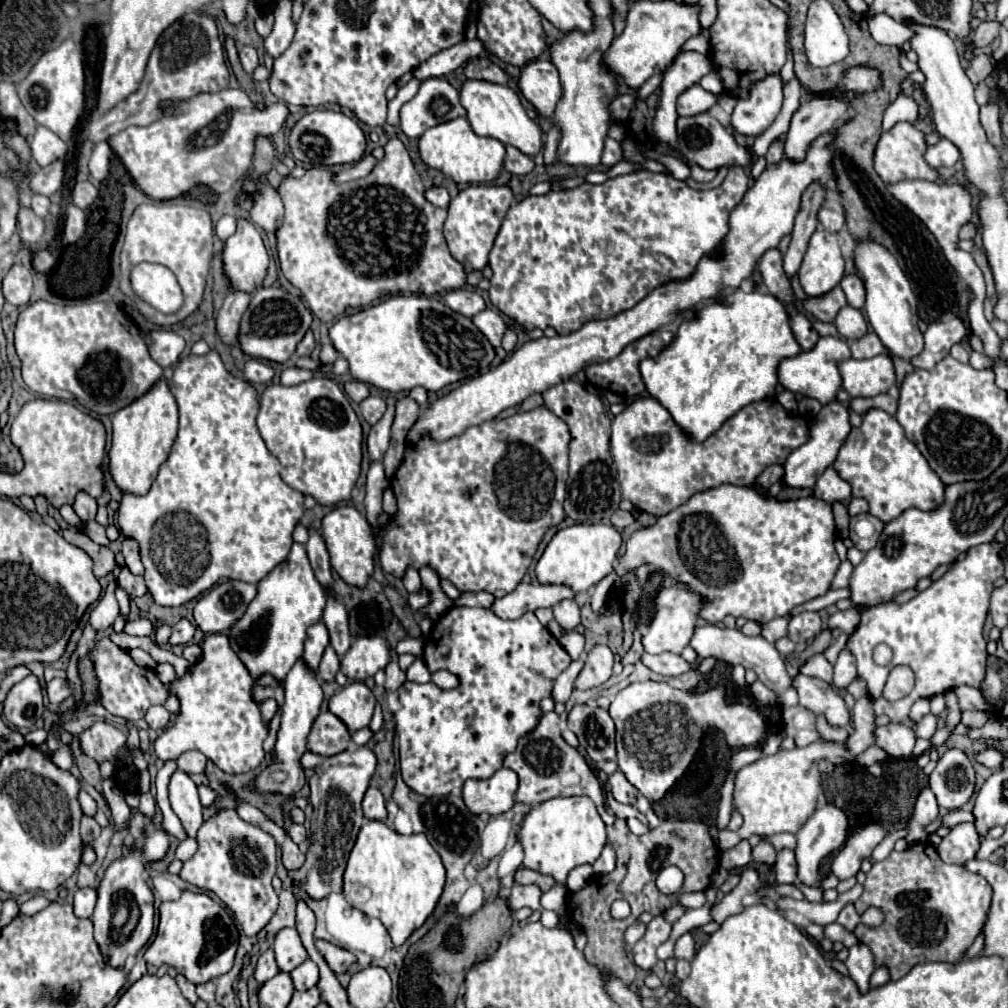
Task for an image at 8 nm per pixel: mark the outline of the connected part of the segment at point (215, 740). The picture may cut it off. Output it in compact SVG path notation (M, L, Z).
M209 634L201 644L201 658L169 686L181 704L181 716L155 740L157 756L175 760L181 752L199 750L227 774L255 770L265 760L263 742L269 730L261 716L261 702L253 698L255 686L279 686L279 680L271 674L253 678L229 646L229 638L225 634Z

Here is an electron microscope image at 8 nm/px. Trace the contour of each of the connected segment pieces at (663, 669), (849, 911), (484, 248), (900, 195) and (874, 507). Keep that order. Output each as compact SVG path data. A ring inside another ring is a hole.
M665 652L665 654L659 654L659 656L643 654L641 662L647 668L651 668L653 672L663 674L663 676L681 676L681 674L693 670L693 666L687 660L683 660L679 654L671 654L671 652Z
M853 902L845 904L845 908L839 912L839 918L837 918L837 922L839 922L841 926L845 926L847 930L851 930L851 932L853 932L853 928L859 924L859 914L855 912L855 906L853 906Z
M493 184L469 186L451 200L443 232L445 232L445 240L447 240L451 256L463 264L467 274L473 270L483 270L487 266L495 236L499 234L499 228L501 228L513 200L515 200L515 196L509 186L493 186Z
M903 180L903 182L897 182L897 184L889 184L887 188L901 204L905 204L931 230L931 234L937 238L945 258L949 260L949 264L971 286L971 292L973 292L973 300L969 304L971 330L973 330L973 334L979 334L983 338L983 344L985 344L983 352L987 356L997 358L999 356L999 336L995 334L995 330L991 328L987 318L983 316L983 302L985 302L983 272L975 264L973 256L959 248L959 230L963 228L963 224L967 224L973 218L973 212L975 212L973 196L971 196L969 186L965 186L965 184L935 184L935 182L925 182L925 180Z
M869 410L863 416L863 426L851 430L833 468L851 484L853 496L869 502L869 514L885 524L901 516L907 508L929 512L945 502L945 484L941 478L931 470L917 446L907 440L895 416L889 416L883 410Z

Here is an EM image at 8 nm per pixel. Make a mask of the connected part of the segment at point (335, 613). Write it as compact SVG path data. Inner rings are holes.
M329 592L329 596L327 596L327 604L323 610L323 622L329 630L331 646L337 652L337 656L341 658L351 646L351 634L349 634L349 626L347 626L345 604L341 602L339 594L335 594L335 592Z

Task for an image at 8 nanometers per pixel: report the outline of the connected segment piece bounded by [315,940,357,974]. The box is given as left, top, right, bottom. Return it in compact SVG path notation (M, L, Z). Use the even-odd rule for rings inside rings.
M315 940L315 946L319 950L319 954L327 960L329 968L335 972L335 974L343 974L357 958L355 954L351 954L349 950L341 948L341 946L335 946L327 940Z

